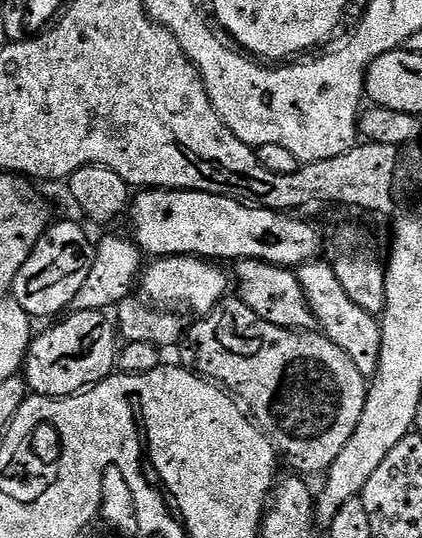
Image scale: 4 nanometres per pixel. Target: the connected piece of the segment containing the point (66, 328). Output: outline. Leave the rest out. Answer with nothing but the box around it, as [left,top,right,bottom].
[25,311,117,396]

